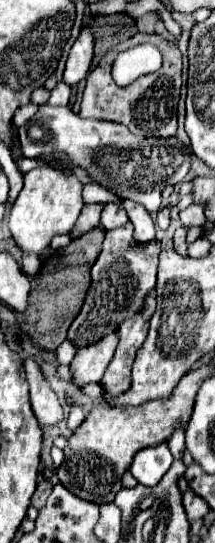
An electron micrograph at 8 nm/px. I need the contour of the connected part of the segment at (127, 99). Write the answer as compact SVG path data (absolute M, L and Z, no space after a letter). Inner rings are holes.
M138 32L134 38L114 46L112 50L108 50L104 54L104 58L100 60L100 64L90 72L90 76L86 78L86 88L82 94L82 104L80 104L80 116L82 118L94 118L94 120L110 120L110 122L120 122L124 126L128 126L128 130L136 136L144 136L144 138L172 138L176 136L176 106L178 106L178 96L180 96L180 86L182 86L182 54L178 50L178 46L174 42L164 40L158 34L142 34ZM140 42L150 42L154 46L158 46L158 50L164 56L164 64L158 72L140 76L138 80L134 80L128 86L118 86L112 80L112 62L114 58L140 44Z

